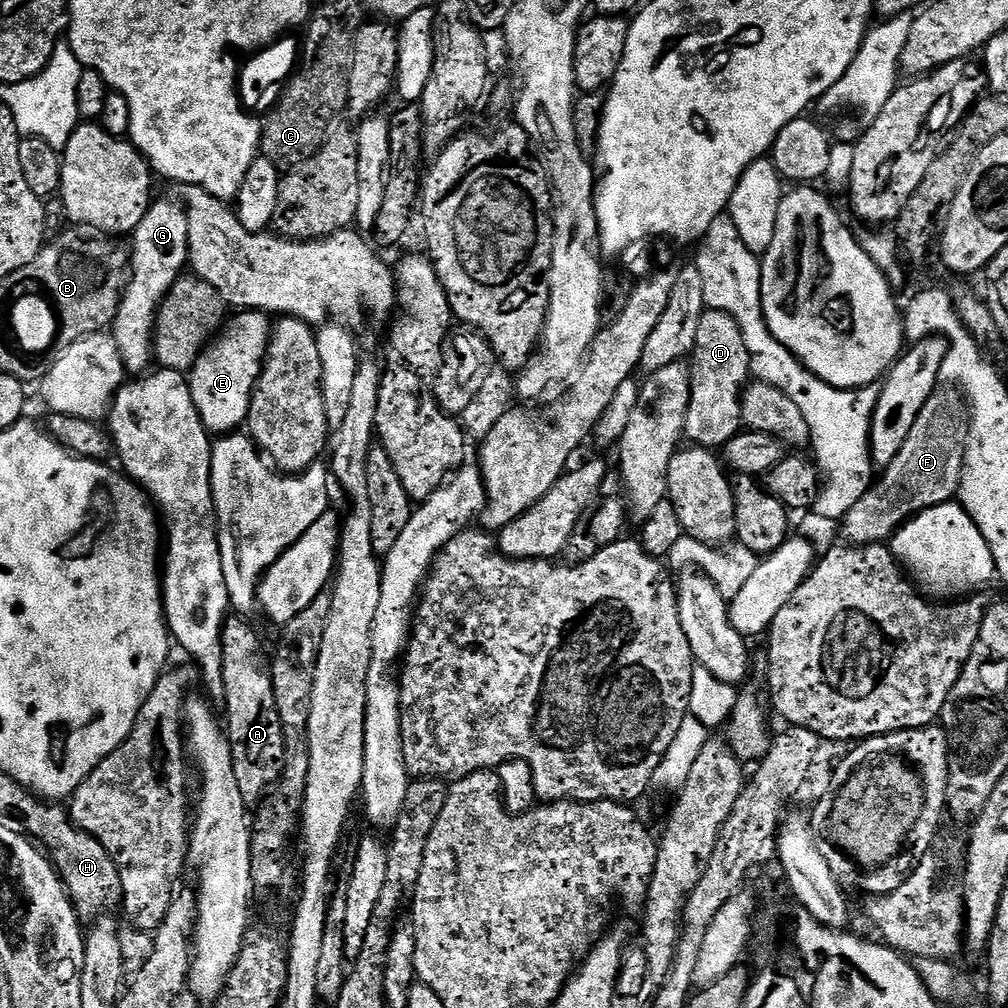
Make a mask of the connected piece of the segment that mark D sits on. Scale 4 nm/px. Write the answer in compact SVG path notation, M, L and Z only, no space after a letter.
M704 311L702 322L698 324L698 338L690 357L690 367L692 370L692 394L688 413L686 414L684 436L687 439L692 439L689 441L693 445L716 450L727 444L730 438L734 438L742 431L740 401L752 376L752 359L746 348L746 338L734 317L725 312Z

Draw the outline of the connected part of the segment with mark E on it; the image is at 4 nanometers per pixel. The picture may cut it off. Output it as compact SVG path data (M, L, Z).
M256 309L235 313L227 319L217 338L204 349L188 374L191 397L204 427L214 436L229 435L247 421L257 378L264 367L271 340L271 317Z

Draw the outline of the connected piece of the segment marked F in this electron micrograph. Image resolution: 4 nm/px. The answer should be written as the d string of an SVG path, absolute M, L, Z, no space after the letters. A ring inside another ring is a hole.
M956 386L937 387L922 406L918 422L910 429L910 438L886 466L884 477L845 514L842 527L849 545L867 546L891 541L905 523L939 504L949 503L960 491L960 479L972 429L970 405L965 393Z

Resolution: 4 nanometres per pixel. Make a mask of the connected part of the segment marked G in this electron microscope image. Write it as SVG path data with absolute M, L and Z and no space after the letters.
M176 198L153 199L146 218L142 218L136 231L131 233L131 240L128 285L112 319L110 335L116 339L125 369L132 374L144 374L154 360L156 315L160 313L160 303L188 264L188 214L183 203Z

